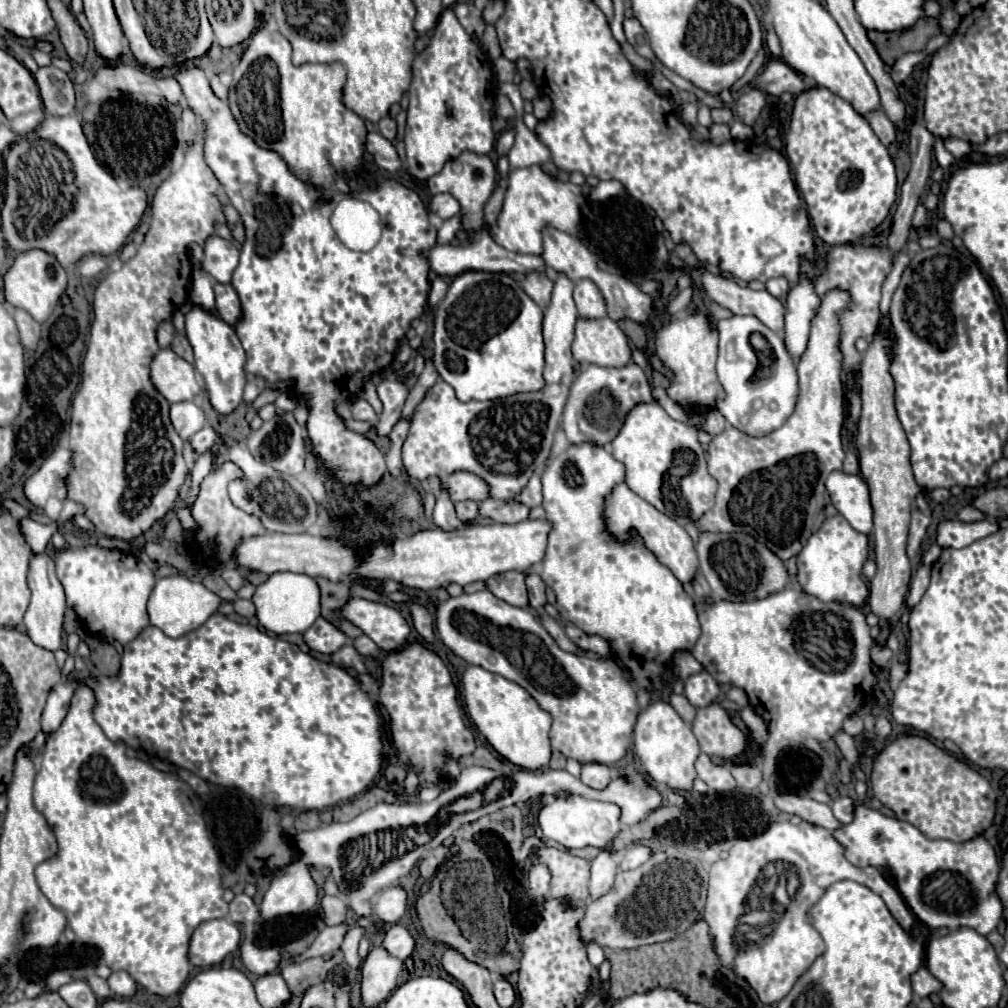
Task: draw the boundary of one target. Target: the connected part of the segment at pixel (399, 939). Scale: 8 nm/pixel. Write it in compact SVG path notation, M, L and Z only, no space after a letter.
M396 923L396 925L392 925L392 927L386 931L382 945L384 945L392 955L396 955L396 957L400 957L400 959L406 959L406 957L410 957L412 951L416 949L416 939L414 939L414 935L410 933L410 929L408 929L406 925Z

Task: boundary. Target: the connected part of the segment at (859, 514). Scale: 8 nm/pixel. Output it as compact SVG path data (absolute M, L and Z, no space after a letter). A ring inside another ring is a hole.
M836 471L828 477L826 489L832 497L834 507L848 519L848 523L864 533L872 533L872 505L868 485L860 475L846 475Z

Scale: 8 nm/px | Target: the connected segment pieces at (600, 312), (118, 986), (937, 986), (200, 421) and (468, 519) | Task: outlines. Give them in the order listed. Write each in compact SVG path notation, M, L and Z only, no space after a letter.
M582 279L574 287L574 301L578 307L580 317L596 319L596 317L606 317L606 301L598 289L598 285L590 279Z
M114 971L108 977L108 985L116 997L130 999L136 993L136 981L126 971Z
M920 967L912 975L912 989L918 997L930 997L932 993L938 993L942 989L942 983L926 967Z
M192 401L172 403L170 417L172 417L174 429L180 433L180 437L184 441L188 441L194 433L198 433L204 427L204 423L206 423L204 411L200 407L196 407Z
M460 501L460 503L456 503L456 513L462 523L474 523L478 519L478 503L476 501Z

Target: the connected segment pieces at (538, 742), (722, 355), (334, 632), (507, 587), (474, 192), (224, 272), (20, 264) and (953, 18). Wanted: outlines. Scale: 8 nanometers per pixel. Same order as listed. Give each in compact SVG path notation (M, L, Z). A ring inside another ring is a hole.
M470 665L462 677L464 701L468 715L476 723L478 731L488 739L488 743L510 763L522 769L542 769L550 761L550 741L548 741L548 711L544 711L538 701L518 683L494 675L478 665Z
M730 317L718 321L718 333L720 333L720 351L716 361L716 373L718 381L722 383L726 391L726 399L716 405L716 409L726 417L730 425L744 433L770 433L772 429L778 429L784 423L784 417L792 413L796 405L796 393L798 393L798 375L796 365L790 357L790 353L784 349L784 339L780 333L768 329L764 323L756 321L756 317ZM750 333L762 333L766 341L772 347L774 361L770 365L770 375L760 373L760 361L748 341Z
M318 617L314 625L304 633L304 641L314 651L334 653L346 645L346 635L338 627L334 627L330 621L326 621L324 617Z
M516 571L500 573L496 577L490 577L486 585L502 601L514 607L528 607L528 591L524 583L524 573L516 573Z
M462 153L460 157L448 161L444 169L428 179L430 191L436 193L452 193L462 207L462 217L464 217L464 229L468 231L478 231L482 227L482 209L488 197L492 195L496 185L496 167L490 157L476 157L474 153Z
M210 237L204 243L204 261L202 267L208 271L218 283L232 283L234 269L238 265L240 251L222 237Z
M28 249L28 251L20 253L4 277L4 291L6 291L8 303L28 311L40 323L44 323L50 317L50 313L56 307L64 289L66 289L64 267L58 263L58 259L54 255L50 255L42 249Z
M942 9L942 15L938 17L940 21L940 27L942 27L942 33L944 35L952 35L960 23L960 15L954 11L954 9Z

